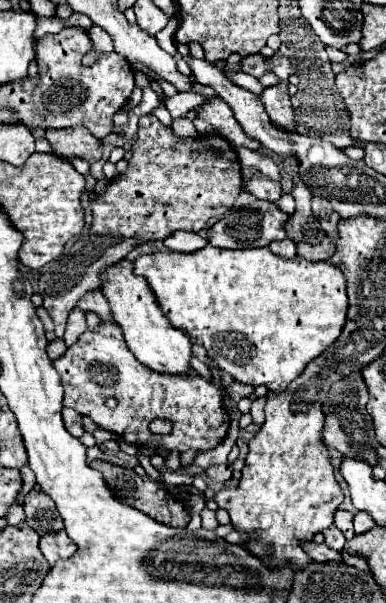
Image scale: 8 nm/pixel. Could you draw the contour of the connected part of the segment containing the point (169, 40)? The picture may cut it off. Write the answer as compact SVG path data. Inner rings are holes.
M172 17L167 23L166 27L162 31L158 32L155 36L158 45L166 52L171 55L177 53L175 46L175 40L173 40L176 30L179 26L179 19L177 17Z

